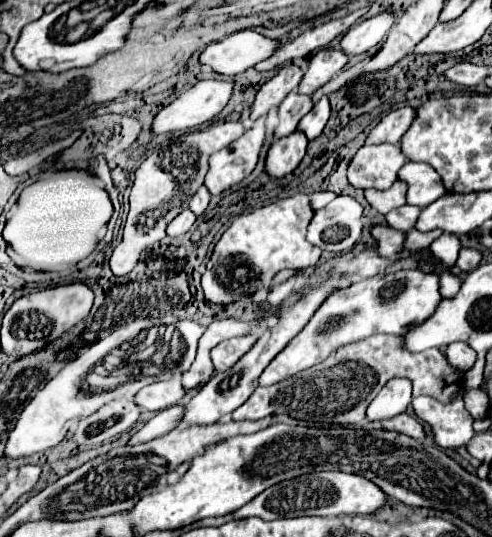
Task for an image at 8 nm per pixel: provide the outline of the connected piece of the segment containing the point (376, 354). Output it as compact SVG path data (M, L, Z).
M375 334L371 338L341 346L325 362L315 364L293 378L273 386L255 388L249 400L233 410L231 416L233 420L259 420L271 414L287 412L297 420L311 420L329 426L357 426L365 420L369 402L391 378L409 378L413 382L413 396L425 394L441 402L453 400L463 386L461 370L453 368L439 348L429 348L417 354L405 352L405 348L401 348L401 336Z

